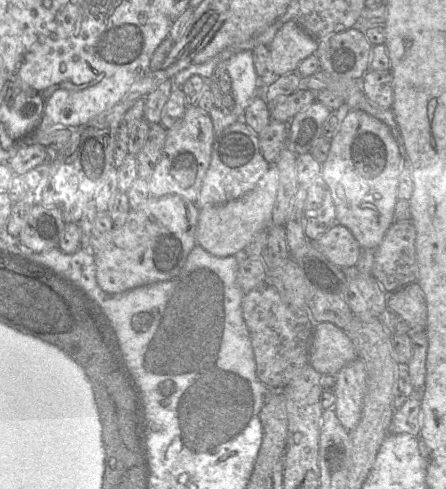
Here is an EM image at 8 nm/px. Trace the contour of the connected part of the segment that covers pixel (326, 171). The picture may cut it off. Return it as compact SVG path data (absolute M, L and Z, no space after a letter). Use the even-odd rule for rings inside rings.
M349 110L322 163L323 179L335 205L337 223L347 227L361 249L375 250L395 222L399 176L404 157L391 128L363 110Z

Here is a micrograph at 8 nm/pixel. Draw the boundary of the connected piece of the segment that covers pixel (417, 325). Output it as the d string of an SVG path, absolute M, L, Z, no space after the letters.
M417 282L410 283L388 294L388 308L409 324L411 332L426 330L426 299Z

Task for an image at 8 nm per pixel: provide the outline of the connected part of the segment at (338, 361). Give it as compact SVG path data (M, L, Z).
M330 322L314 327L310 348L310 364L322 375L336 375L342 368L358 358L350 337Z

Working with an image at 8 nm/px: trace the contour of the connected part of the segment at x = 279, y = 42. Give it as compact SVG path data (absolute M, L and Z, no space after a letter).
M295 20L286 22L268 45L270 71L275 75L297 72L299 64L315 54L318 39L306 32Z

